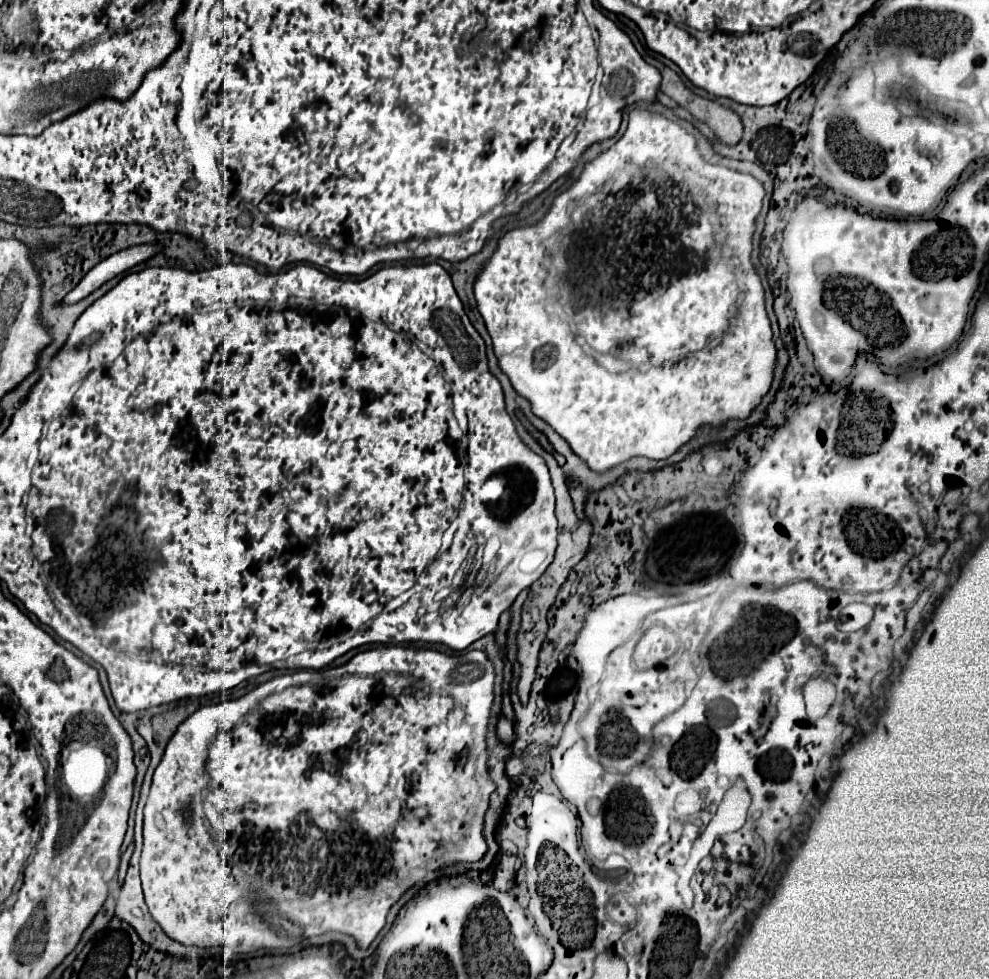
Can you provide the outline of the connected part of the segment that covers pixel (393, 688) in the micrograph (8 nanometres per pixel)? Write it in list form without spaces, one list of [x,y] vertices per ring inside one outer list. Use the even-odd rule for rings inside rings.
[[[381,645],[381,646],[378,646],[378,647],[377,647],[377,648],[374,648],[374,649],[371,649],[371,650],[368,650],[368,651],[364,651],[364,652],[361,652],[361,653],[358,653],[358,654],[357,654],[357,655],[355,655],[355,656],[354,656],[354,657],[353,657],[353,658],[352,658],[352,659],[351,659],[351,660],[350,660],[350,661],[349,661],[349,662],[346,662],[346,664],[344,664],[344,666],[338,666],[338,668],[328,668],[328,670],[308,670],[308,672],[306,672],[306,670],[304,670],[304,672],[296,672],[296,674],[288,674],[288,676],[282,676],[282,678],[274,678],[274,680],[270,680],[270,682],[266,682],[266,684],[264,684],[264,686],[260,686],[260,688],[256,688],[256,690],[252,690],[252,692],[250,692],[250,694],[246,694],[246,696],[242,696],[242,697],[241,697],[241,698],[239,698],[239,699],[236,699],[236,700],[226,700],[226,701],[223,701],[223,702],[220,702],[220,703],[218,703],[218,704],[214,704],[214,705],[210,705],[210,706],[206,706],[206,707],[203,707],[203,708],[200,708],[200,710],[196,710],[196,712],[194,712],[194,714],[192,714],[192,716],[190,716],[190,718],[188,718],[188,720],[184,720],[184,722],[182,722],[182,724],[180,724],[180,726],[178,726],[178,730],[176,730],[176,734],[174,734],[174,736],[172,736],[172,740],[170,740],[170,742],[168,742],[168,746],[166,746],[166,752],[164,752],[164,758],[162,758],[162,762],[160,762],[160,764],[158,764],[158,768],[156,768],[156,770],[154,770],[154,780],[152,780],[152,788],[150,788],[150,796],[148,796],[148,802],[146,802],[146,806],[144,806],[144,850],[142,850],[142,858],[140,858],[140,878],[142,878],[142,888],[144,888],[144,898],[146,898],[146,904],[148,904],[148,910],[150,910],[150,914],[152,914],[152,918],[154,918],[154,920],[156,920],[156,922],[158,922],[158,924],[160,924],[160,926],[162,926],[162,930],[164,930],[164,932],[166,932],[166,934],[168,934],[168,936],[170,936],[170,938],[174,938],[174,940],[178,940],[178,942],[182,942],[182,944],[196,944],[196,946],[216,946],[216,944],[222,944],[222,946],[224,946],[224,948],[226,948],[226,952],[228,952],[228,954],[234,954],[234,952],[252,952],[252,950],[258,950],[258,948],[280,948],[280,946],[294,946],[294,944],[296,944],[296,942],[302,942],[302,940],[304,940],[304,938],[302,938],[302,936],[306,936],[306,934],[310,934],[310,930],[304,930],[304,928],[302,928],[302,926],[306,926],[306,924],[308,924],[308,922],[310,922],[310,918],[308,918],[308,916],[310,916],[310,912],[312,912],[312,910],[314,910],[314,914],[316,914],[316,916],[320,916],[320,918],[314,918],[314,922],[316,922],[316,930],[314,930],[314,934],[322,934],[322,932],[326,932],[326,930],[338,930],[338,932],[346,932],[346,934],[350,934],[350,936],[354,936],[354,938],[356,938],[356,942],[358,942],[358,946],[360,946],[360,948],[368,948],[368,946],[370,946],[370,942],[372,942],[372,940],[374,940],[374,938],[376,938],[376,934],[378,934],[378,932],[380,932],[380,930],[382,930],[382,926],[384,926],[384,922],[386,922],[386,914],[388,914],[388,908],[390,908],[390,906],[392,906],[392,904],[394,904],[394,902],[396,902],[396,900],[398,900],[398,898],[400,898],[400,894],[402,894],[402,892],[404,892],[404,890],[406,890],[406,888],[410,888],[410,886],[413,886],[413,885],[414,885],[414,884],[415,884],[415,883],[416,883],[416,882],[419,882],[419,881],[421,881],[421,880],[422,880],[422,879],[414,879],[414,878],[413,878],[413,879],[412,879],[412,878],[408,878],[408,876],[406,876],[406,874],[408,874],[408,872],[410,872],[410,870],[412,870],[412,868],[428,868],[428,864],[430,864],[430,860],[432,860],[432,858],[436,858],[436,856],[438,856],[438,848],[440,848],[440,846],[442,846],[442,844],[450,844],[450,842],[454,842],[454,846],[452,846],[452,847],[449,847],[449,848],[448,848],[448,849],[447,849],[447,851],[446,851],[446,855],[445,855],[445,857],[446,857],[446,859],[447,859],[447,860],[440,860],[440,858],[438,858],[438,860],[436,860],[436,864],[434,864],[434,868],[438,868],[438,866],[442,866],[442,864],[457,864],[457,863],[459,863],[459,862],[476,862],[476,860],[480,860],[480,858],[482,858],[482,854],[484,854],[484,852],[486,852],[486,844],[484,844],[484,838],[482,838],[482,826],[480,826],[480,824],[482,824],[482,822],[484,822],[484,812],[486,812],[486,806],[488,806],[488,796],[490,796],[490,794],[492,794],[492,790],[494,790],[494,784],[492,784],[492,780],[491,780],[491,778],[490,778],[490,776],[489,776],[489,772],[488,772],[488,767],[487,767],[487,760],[488,760],[488,756],[489,756],[489,752],[488,752],[488,750],[487,750],[487,746],[486,746],[486,742],[484,742],[484,736],[486,736],[486,722],[488,722],[488,712],[490,712],[490,696],[492,696],[492,686],[494,686],[494,668],[492,668],[492,662],[490,662],[490,660],[488,660],[488,656],[486,656],[486,654],[484,654],[484,652],[480,652],[480,650],[474,650],[474,652],[466,652],[466,653],[463,653],[463,654],[460,654],[460,656],[452,656],[452,654],[447,654],[447,653],[443,653],[443,652],[439,652],[439,651],[436,651],[436,650],[426,650],[426,648],[420,648],[420,650],[414,650],[414,648],[404,648],[404,647],[402,647],[402,646],[383,646],[383,645]],[[202,796],[206,796],[206,798],[204,798],[204,814],[206,814],[206,820],[208,820],[208,822],[210,822],[210,826],[212,826],[212,828],[214,828],[214,830],[210,830],[210,826],[208,826],[208,824],[206,824],[206,820],[204,820],[204,814],[202,814]],[[472,808],[474,808],[474,820],[470,820],[470,828],[466,828],[466,836],[464,836],[464,826],[462,826],[462,824],[466,824],[466,820],[468,820],[468,818],[470,818],[470,810],[472,810]],[[222,842],[228,842],[228,844],[230,844],[230,846],[228,846],[228,848],[230,848],[230,852],[228,852],[228,856],[230,856],[230,858],[229,858],[229,861],[228,861],[228,862],[226,862],[226,863],[227,863],[227,864],[228,864],[228,865],[229,865],[229,866],[230,866],[230,868],[234,868],[234,876],[246,876],[246,880],[250,880],[250,882],[254,882],[254,884],[256,884],[256,886],[252,886],[252,884],[244,884],[244,882],[238,882],[238,880],[236,880],[236,878],[234,878],[234,876],[222,876],[222,862],[224,862],[224,860],[222,860],[222,858],[220,858],[220,854],[218,854],[218,848],[216,848],[216,846],[220,846],[220,844],[222,844]],[[256,900],[274,900],[274,902],[276,902],[276,904],[284,904],[284,906],[254,906],[254,902],[256,902]]]

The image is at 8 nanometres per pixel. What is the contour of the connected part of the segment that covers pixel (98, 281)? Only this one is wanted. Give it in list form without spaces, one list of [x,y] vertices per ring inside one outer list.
[[[134,246],[128,250],[122,250],[118,254],[108,256],[106,260],[102,260],[100,264],[96,264],[82,282],[78,282],[78,286],[74,290],[70,290],[66,294],[66,304],[74,304],[80,302],[82,298],[86,298],[88,294],[92,294],[94,290],[98,290],[104,282],[112,280],[114,276],[130,270],[132,266],[146,262],[150,256],[154,256],[160,248],[158,246]]]

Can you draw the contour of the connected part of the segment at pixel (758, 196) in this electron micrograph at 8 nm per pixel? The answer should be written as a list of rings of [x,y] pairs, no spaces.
[[[647,109],[630,112],[626,134],[608,152],[600,154],[598,164],[600,168],[596,172],[590,172],[590,176],[582,178],[582,180],[590,180],[592,184],[590,192],[596,194],[570,196],[570,190],[566,190],[554,200],[550,212],[542,222],[538,222],[536,226],[516,228],[508,232],[498,242],[498,248],[490,258],[490,262],[482,268],[474,284],[474,294],[476,294],[478,310],[492,336],[494,352],[498,356],[500,368],[510,378],[516,392],[532,402],[532,412],[542,420],[546,420],[570,444],[570,448],[582,460],[586,460],[586,464],[592,470],[604,472],[628,460],[630,456],[646,456],[654,460],[668,458],[684,442],[688,442],[696,434],[698,426],[702,424],[724,424],[728,418],[746,418],[772,384],[776,348],[772,342],[773,334],[765,309],[764,288],[751,262],[756,216],[762,209],[765,196],[763,185],[756,178],[752,178],[751,174],[730,170],[722,164],[706,162],[697,150],[696,137],[683,127],[681,118],[675,114],[665,114],[656,110],[655,113]]]

